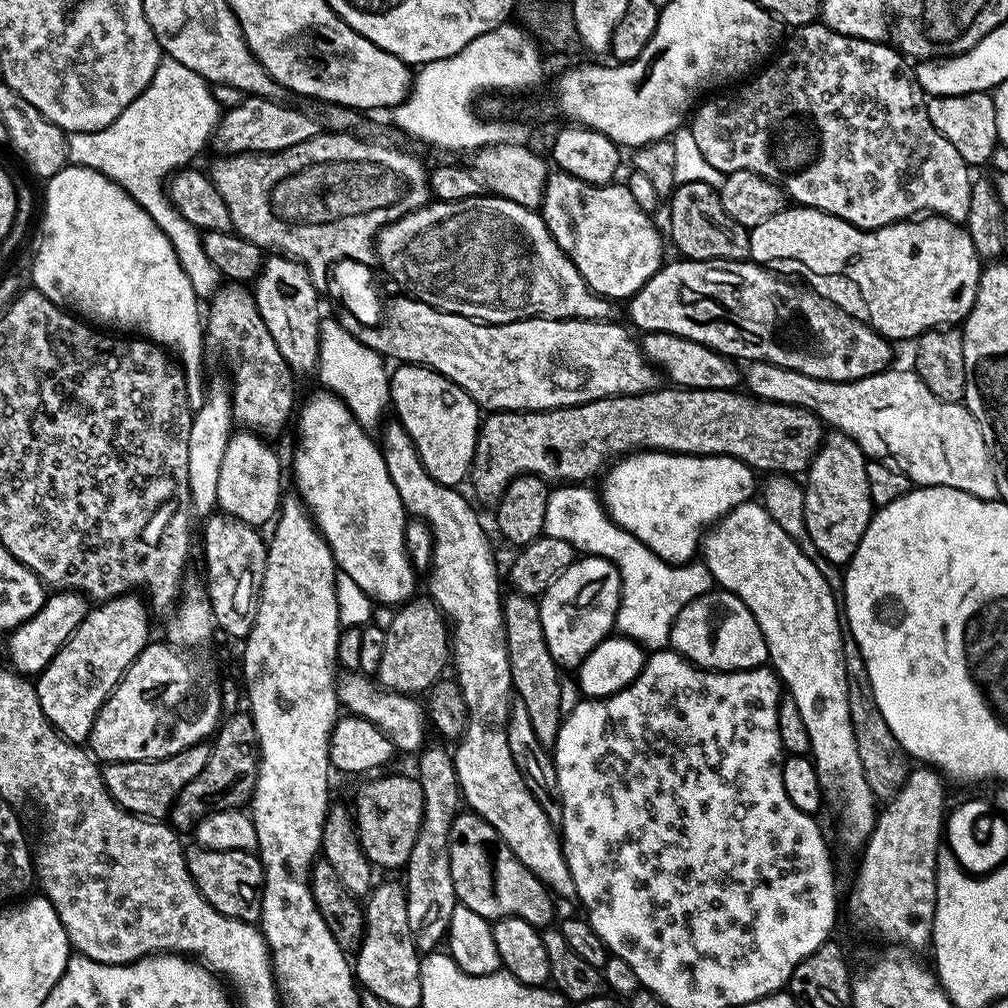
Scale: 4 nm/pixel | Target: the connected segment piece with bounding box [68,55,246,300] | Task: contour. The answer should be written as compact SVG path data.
M161 55L150 86L110 126L100 131L73 132L68 136L69 161L96 169L122 186L171 240L179 265L190 278L200 300L211 299L219 289L222 277L206 256L199 229L182 218L173 206L166 183L174 173L193 163L194 156L209 145L212 133L220 123L222 109L238 106L245 99L245 93L234 90L234 86L218 84L211 88L200 74L195 74L176 58Z

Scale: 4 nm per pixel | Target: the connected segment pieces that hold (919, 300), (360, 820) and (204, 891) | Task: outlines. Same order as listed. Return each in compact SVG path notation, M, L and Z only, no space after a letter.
M788 206L783 212L774 214L774 218L758 222L758 226L750 229L748 237L748 255L755 263L772 266L775 260L793 260L816 276L845 276L853 280L868 307L867 323L890 342L912 342L931 328L959 325L971 314L978 294L982 271L978 250L974 250L974 242L970 242L967 227L944 216L928 214L923 218L899 220L896 224L865 230L817 208Z
M380 776L368 778L356 796L354 807L354 820L358 825L356 836L360 840L366 858L377 869L396 868L403 869L410 858L410 850L414 850L414 838L418 838L418 826L422 826L422 786L419 779L408 776Z
M192 846L187 849L188 873L198 886L202 898L222 914L235 920L256 922L262 910L262 890L264 889L264 867L255 851L210 850Z

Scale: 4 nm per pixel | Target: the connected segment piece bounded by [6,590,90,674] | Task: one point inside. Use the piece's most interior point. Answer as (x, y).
(31, 646)

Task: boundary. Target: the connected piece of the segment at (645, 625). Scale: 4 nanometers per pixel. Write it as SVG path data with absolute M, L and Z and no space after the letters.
M556 486L549 491L544 532L570 542L581 553L606 558L620 571L620 609L615 631L645 649L663 649L669 643L672 624L680 611L694 598L713 591L712 575L703 562L667 564L634 534L615 524L601 497L597 493L595 496L588 486Z

